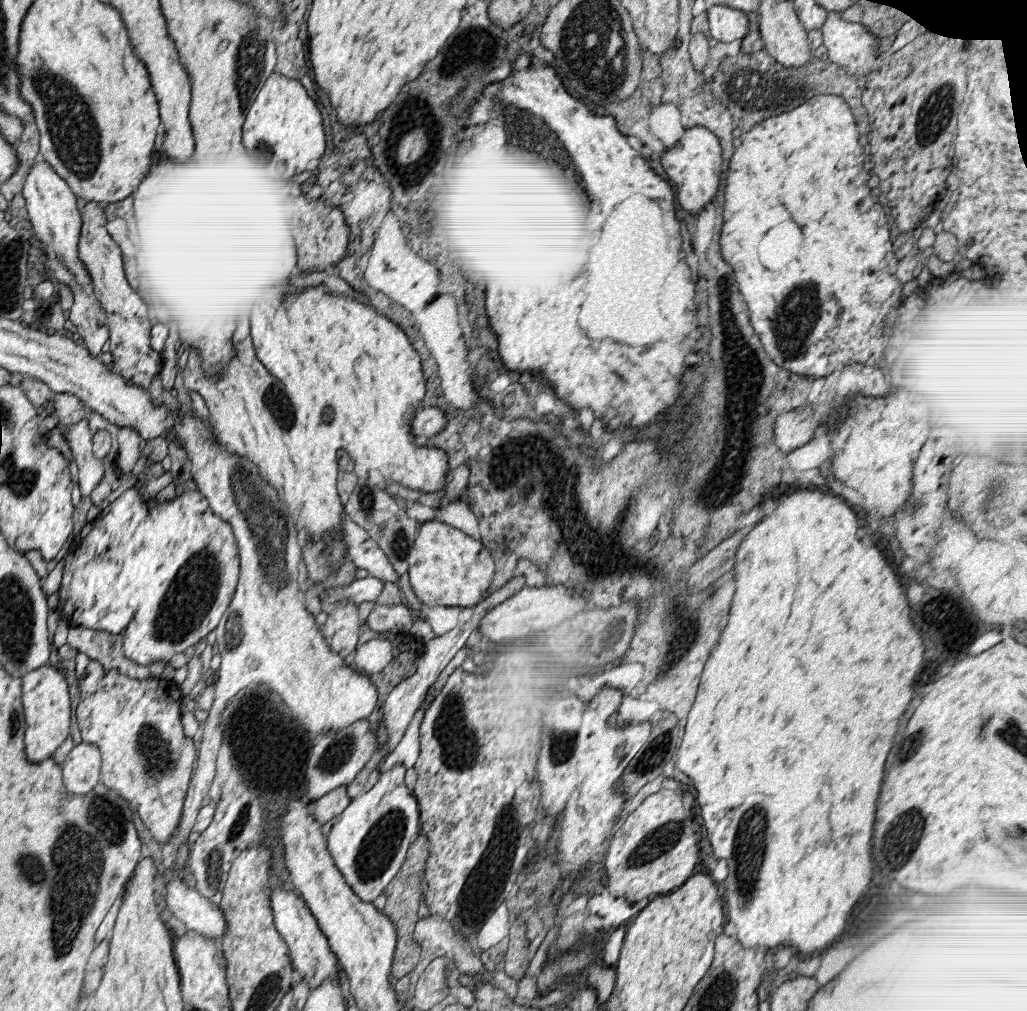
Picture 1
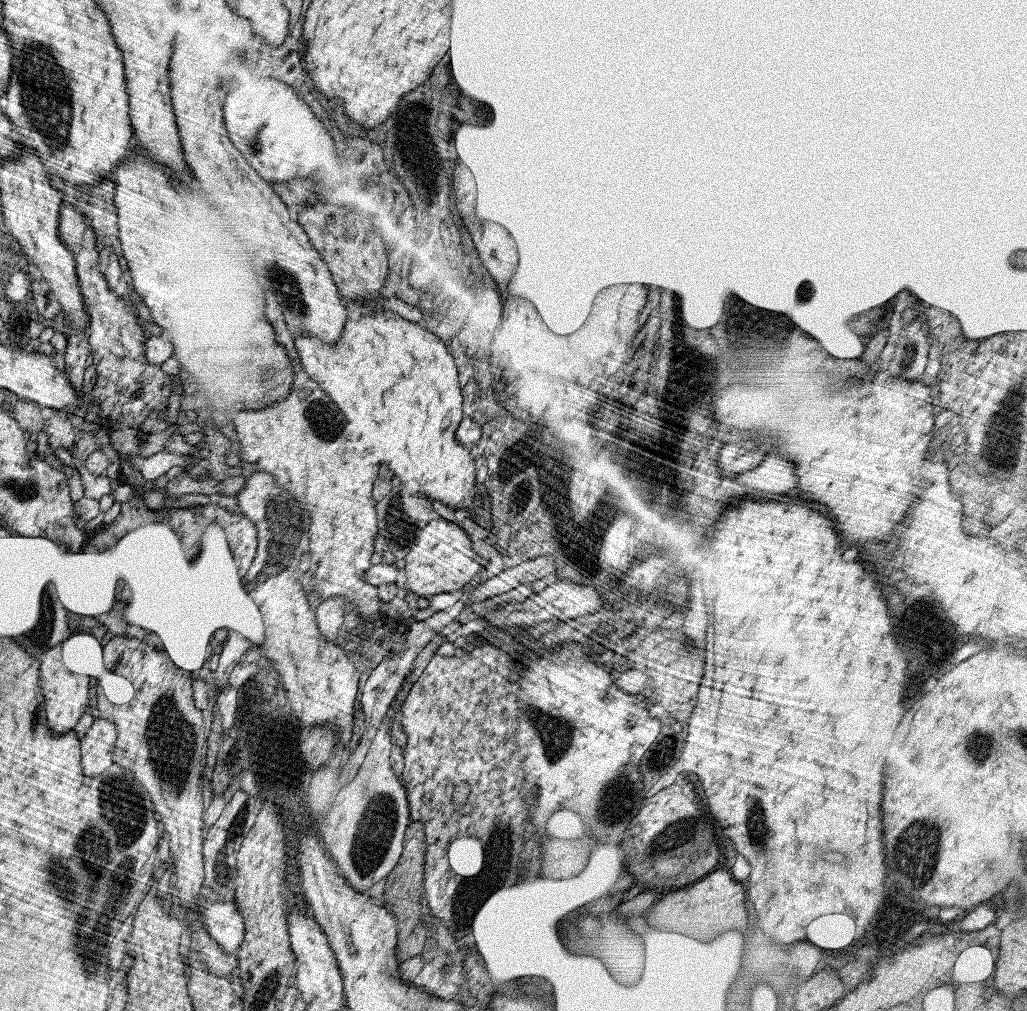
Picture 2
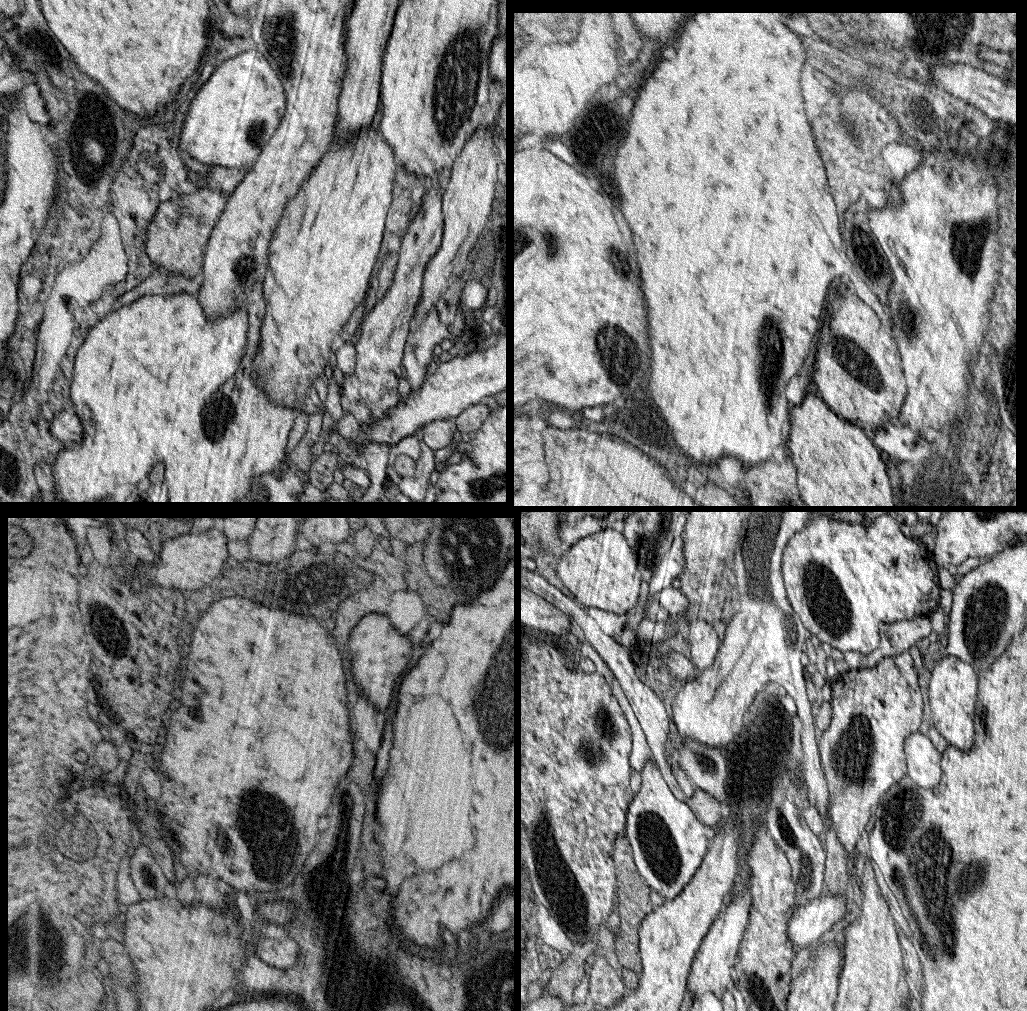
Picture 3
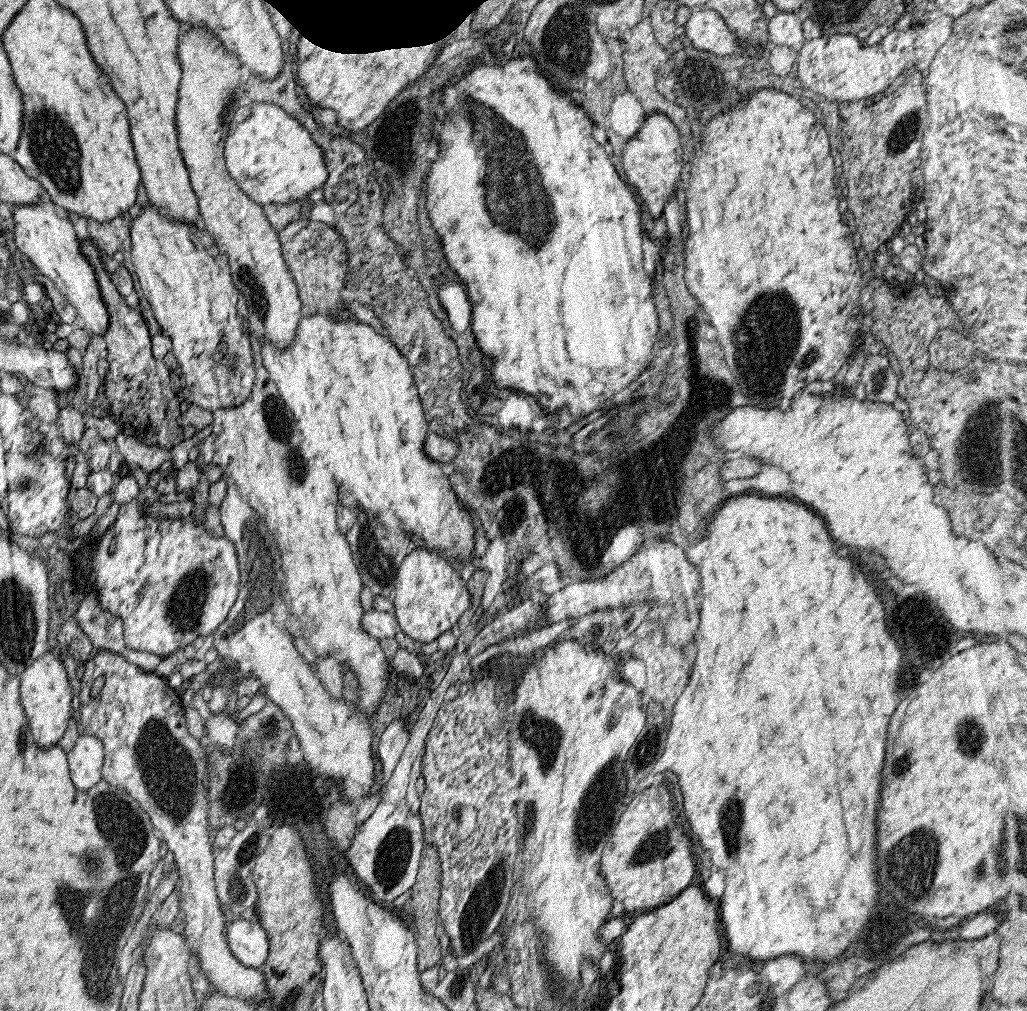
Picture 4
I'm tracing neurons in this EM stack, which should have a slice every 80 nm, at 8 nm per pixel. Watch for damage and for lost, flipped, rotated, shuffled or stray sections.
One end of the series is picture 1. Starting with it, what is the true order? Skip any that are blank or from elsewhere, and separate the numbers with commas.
1, 3, 2, 4

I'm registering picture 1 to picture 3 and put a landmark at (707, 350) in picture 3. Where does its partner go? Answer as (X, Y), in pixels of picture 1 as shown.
(806, 839)

